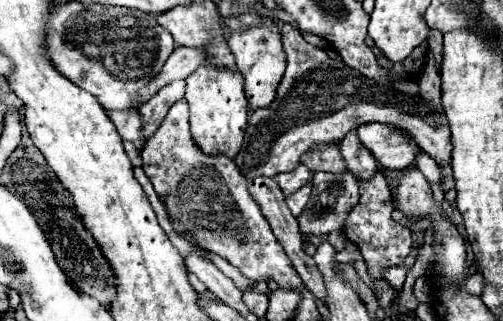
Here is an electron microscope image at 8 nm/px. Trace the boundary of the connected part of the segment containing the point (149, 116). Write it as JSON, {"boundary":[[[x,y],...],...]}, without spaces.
{"boundary":[[[175,80],[171,84],[167,84],[167,88],[161,88],[147,104],[139,106],[139,114],[143,120],[143,136],[145,140],[149,140],[155,130],[161,126],[163,118],[167,116],[169,108],[179,102],[185,94],[185,82],[183,80]]]}

